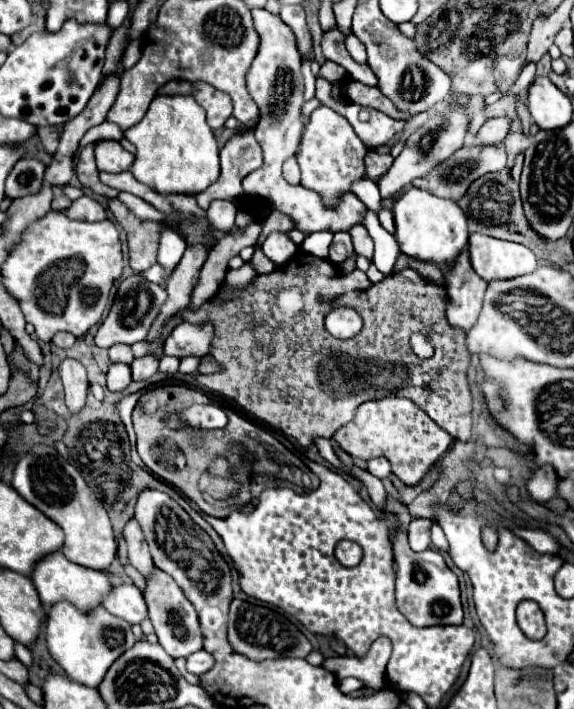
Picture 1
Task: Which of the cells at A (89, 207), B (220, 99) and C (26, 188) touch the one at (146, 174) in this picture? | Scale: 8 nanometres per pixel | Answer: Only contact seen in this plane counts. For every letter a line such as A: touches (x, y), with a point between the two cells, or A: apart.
A: apart
B: touches (203, 110)
C: apart

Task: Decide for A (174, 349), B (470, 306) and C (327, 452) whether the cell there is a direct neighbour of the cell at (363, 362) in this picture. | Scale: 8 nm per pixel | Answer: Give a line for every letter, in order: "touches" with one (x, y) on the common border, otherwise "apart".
A: touches (204, 321)
B: touches (445, 313)
C: touches (320, 436)

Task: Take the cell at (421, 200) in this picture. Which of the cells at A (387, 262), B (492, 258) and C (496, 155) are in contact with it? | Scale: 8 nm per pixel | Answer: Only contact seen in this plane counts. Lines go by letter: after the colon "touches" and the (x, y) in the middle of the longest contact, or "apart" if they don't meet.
A: touches (398, 243)
B: touches (467, 241)
C: touches (433, 194)

